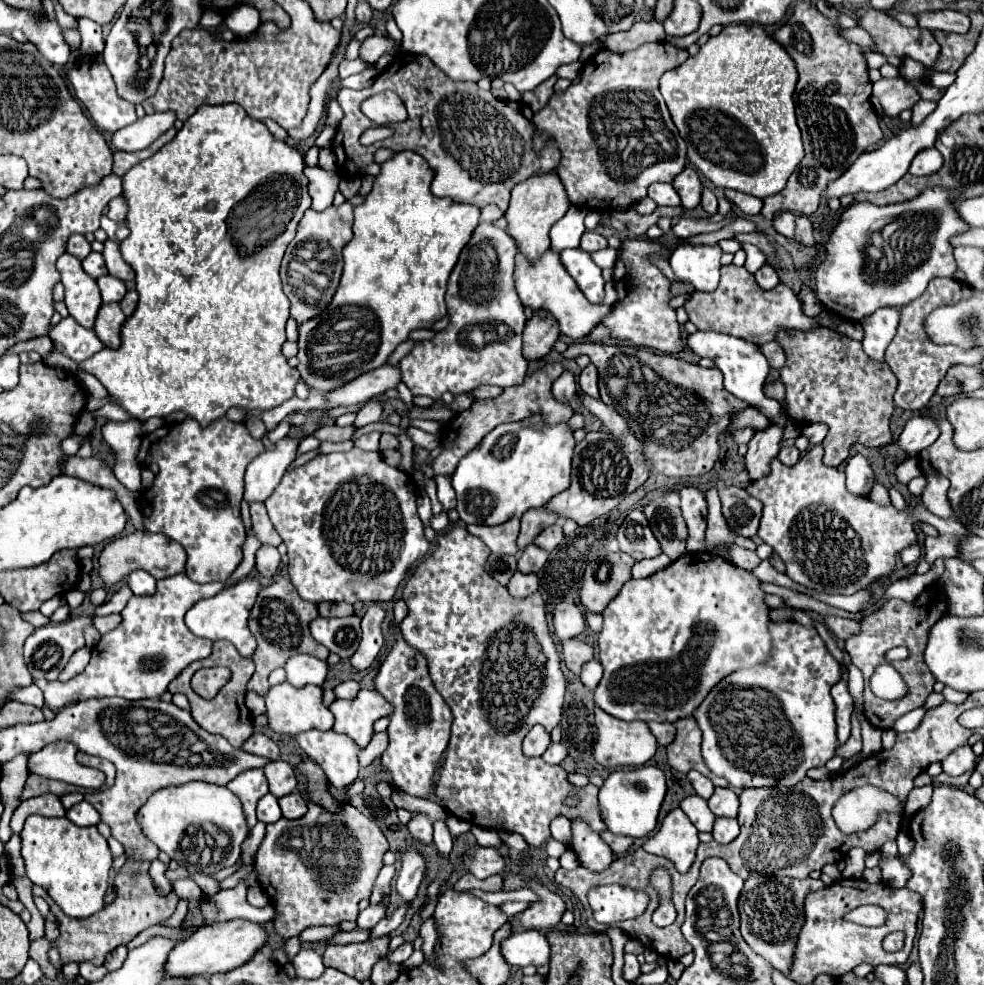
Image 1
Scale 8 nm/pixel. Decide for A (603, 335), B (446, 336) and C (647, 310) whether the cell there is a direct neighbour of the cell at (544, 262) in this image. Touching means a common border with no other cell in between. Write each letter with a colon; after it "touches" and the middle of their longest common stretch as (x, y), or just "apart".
A: touches (591, 330)
B: touches (514, 282)
C: touches (607, 315)

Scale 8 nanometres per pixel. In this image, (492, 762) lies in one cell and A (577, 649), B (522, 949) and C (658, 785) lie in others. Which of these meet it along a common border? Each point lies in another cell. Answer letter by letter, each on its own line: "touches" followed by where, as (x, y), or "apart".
A: touches (560, 653)
B: apart
C: touches (599, 811)

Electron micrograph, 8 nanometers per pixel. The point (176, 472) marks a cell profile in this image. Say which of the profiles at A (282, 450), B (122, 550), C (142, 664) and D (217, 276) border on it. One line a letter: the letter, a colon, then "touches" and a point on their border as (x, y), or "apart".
A: touches (245, 471)
B: touches (175, 542)
C: touches (200, 582)
D: touches (208, 424)

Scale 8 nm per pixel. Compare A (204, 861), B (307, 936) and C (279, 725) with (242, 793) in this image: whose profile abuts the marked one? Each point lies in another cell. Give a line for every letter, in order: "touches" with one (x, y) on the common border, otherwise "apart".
A: touches (241, 806)
B: apart
C: apart

